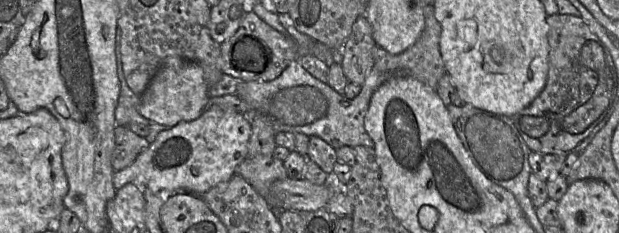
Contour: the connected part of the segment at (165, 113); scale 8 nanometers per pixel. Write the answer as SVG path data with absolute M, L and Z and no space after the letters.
M181 57L167 58L140 95L140 114L151 122L171 128L180 122L199 118L209 105L208 84L203 68L196 62Z

